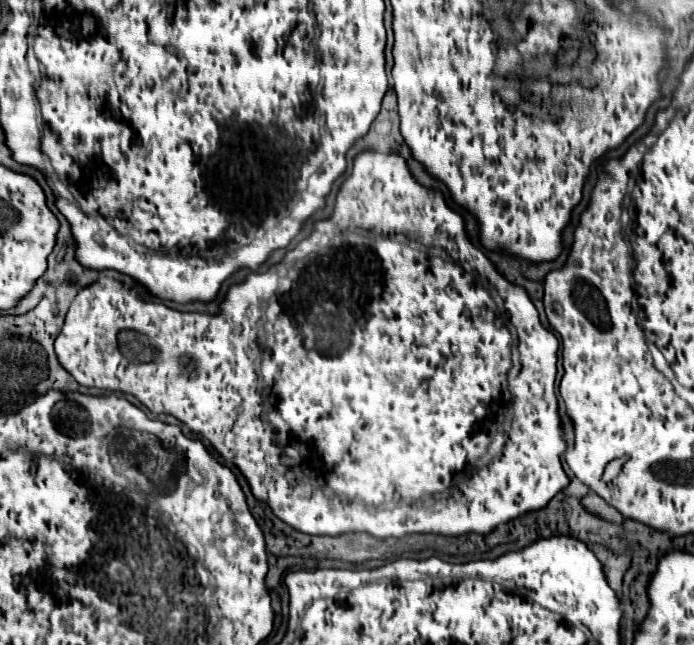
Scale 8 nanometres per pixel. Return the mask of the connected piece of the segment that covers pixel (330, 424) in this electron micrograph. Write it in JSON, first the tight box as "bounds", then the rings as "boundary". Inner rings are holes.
{"bounds":[55,152,569,538],"boundary":[[[361,152],[361,154],[359,154],[359,156],[357,156],[357,158],[355,158],[355,162],[353,162],[353,174],[351,174],[351,176],[349,176],[349,180],[347,180],[347,182],[345,182],[345,184],[343,184],[343,190],[339,190],[339,196],[337,196],[337,206],[335,206],[335,214],[333,214],[333,216],[331,216],[331,218],[328,218],[328,219],[326,219],[326,220],[322,220],[322,221],[316,221],[316,222],[314,222],[314,231],[313,231],[313,236],[309,236],[309,238],[307,238],[307,240],[303,240],[303,242],[301,242],[301,244],[299,244],[299,246],[297,246],[297,248],[295,248],[295,250],[291,250],[291,252],[287,252],[287,256],[285,256],[285,260],[283,260],[283,262],[281,262],[281,264],[276,264],[276,265],[273,265],[273,266],[271,266],[271,267],[270,267],[270,268],[269,268],[269,269],[268,269],[268,270],[267,270],[267,271],[266,271],[266,272],[265,272],[265,273],[264,273],[264,274],[248,274],[248,275],[247,275],[247,282],[245,282],[245,284],[237,284],[237,286],[231,286],[231,288],[229,288],[229,292],[227,292],[227,296],[225,296],[225,300],[223,300],[223,302],[221,302],[221,314],[219,314],[219,316],[205,316],[205,314],[183,314],[183,312],[177,312],[177,310],[171,310],[171,308],[167,308],[167,306],[157,306],[157,304],[153,304],[153,302],[145,302],[145,300],[139,300],[139,292],[137,292],[137,286],[133,286],[133,288],[131,288],[131,290],[129,290],[129,288],[127,288],[127,286],[123,286],[123,284],[121,284],[121,282],[119,282],[119,280],[113,280],[113,278],[111,278],[111,280],[103,280],[103,282],[95,282],[95,284],[91,284],[91,286],[87,286],[87,288],[83,288],[83,290],[81,290],[81,292],[79,292],[79,294],[77,294],[77,296],[75,296],[75,300],[73,300],[73,304],[71,304],[71,308],[69,308],[69,312],[67,312],[67,320],[65,320],[65,326],[63,326],[63,330],[61,330],[61,334],[59,334],[59,336],[57,336],[57,340],[55,340],[55,352],[57,352],[57,358],[59,358],[59,362],[61,362],[61,366],[63,366],[63,368],[65,368],[65,370],[67,370],[67,372],[69,372],[69,374],[71,374],[71,376],[73,376],[73,378],[75,378],[75,380],[77,380],[77,382],[79,382],[79,384],[81,384],[81,386],[86,386],[86,387],[87,387],[87,388],[99,388],[99,389],[101,389],[101,390],[105,390],[105,391],[108,391],[108,392],[119,392],[119,393],[120,393],[120,394],[131,394],[131,396],[135,396],[135,398],[137,398],[137,400],[139,400],[139,402],[141,402],[141,404],[143,404],[143,406],[147,406],[147,408],[149,408],[149,410],[151,410],[151,412],[153,412],[153,414],[155,414],[155,416],[159,416],[159,414],[171,414],[171,416],[175,416],[175,418],[177,418],[177,420],[179,420],[179,422],[183,422],[183,424],[185,424],[185,426],[187,426],[187,428],[189,428],[189,430],[191,430],[191,432],[197,432],[197,434],[201,434],[201,436],[203,436],[203,438],[207,438],[207,440],[209,440],[209,442],[211,442],[211,444],[213,444],[213,446],[215,446],[215,450],[217,450],[217,452],[219,452],[219,454],[221,454],[221,456],[223,456],[223,458],[225,458],[225,460],[229,460],[229,462],[233,462],[233,464],[235,464],[235,466],[237,466],[237,468],[239,468],[239,470],[241,470],[241,472],[243,472],[243,476],[245,476],[245,478],[247,478],[247,482],[249,482],[249,486],[251,486],[251,492],[253,492],[253,494],[255,494],[255,498],[257,498],[257,500],[261,500],[261,502],[265,502],[265,504],[269,504],[269,506],[271,506],[271,510],[273,510],[273,514],[275,514],[275,516],[277,516],[277,518],[281,518],[281,520],[283,520],[283,522],[285,522],[285,524],[289,524],[289,526],[291,526],[291,528],[295,528],[295,530],[299,530],[299,532],[305,532],[305,534],[323,534],[323,536],[339,536],[339,534],[347,534],[347,532],[367,532],[367,534],[371,534],[371,536],[377,536],[377,538],[389,538],[389,536],[393,536],[393,538],[401,538],[401,536],[407,536],[407,534],[429,534],[429,532],[431,532],[431,534],[443,534],[443,536],[461,536],[461,534],[469,534],[469,532],[475,532],[475,534],[489,534],[489,532],[491,532],[491,530],[493,530],[493,528],[495,528],[495,526],[499,526],[499,524],[503,524],[503,522],[509,522],[509,520],[513,520],[513,518],[515,518],[515,516],[521,516],[521,514],[525,514],[525,512],[531,512],[531,510],[539,510],[539,508],[543,508],[543,504],[547,504],[547,500],[551,500],[551,496],[555,496],[555,494],[557,494],[557,492],[561,492],[561,490],[563,490],[563,488],[565,488],[565,486],[567,486],[567,484],[569,484],[569,478],[567,478],[567,474],[565,474],[565,472],[563,472],[563,468],[561,468],[561,454],[563,454],[563,452],[565,452],[565,440],[563,440],[563,438],[561,438],[561,426],[559,426],[559,424],[561,424],[561,422],[559,422],[559,414],[557,414],[557,398],[555,398],[555,388],[553,388],[553,386],[555,386],[555,372],[557,372],[557,368],[555,368],[555,366],[557,366],[557,350],[559,350],[559,342],[557,342],[557,338],[555,338],[555,336],[553,336],[553,332],[549,332],[549,330],[545,330],[545,328],[543,328],[543,325],[542,325],[542,323],[541,323],[541,321],[540,321],[540,318],[539,318],[539,314],[537,314],[537,308],[535,308],[535,306],[533,306],[533,302],[531,302],[531,300],[529,300],[529,296],[527,296],[527,292],[525,292],[525,290],[523,290],[523,288],[519,288],[519,286],[513,286],[513,284],[511,284],[511,282],[507,282],[507,280],[505,280],[505,278],[503,278],[503,276],[501,276],[501,274],[499,274],[499,272],[497,272],[497,270],[495,270],[495,266],[493,266],[493,264],[491,264],[491,260],[490,260],[490,259],[489,259],[489,258],[488,258],[488,256],[487,256],[487,254],[486,254],[486,252],[485,252],[485,251],[484,251],[484,250],[479,250],[479,248],[477,248],[477,246],[475,246],[475,245],[474,245],[474,244],[471,244],[471,242],[469,242],[469,238],[467,238],[467,236],[465,236],[465,230],[463,230],[463,228],[465,228],[465,224],[463,224],[463,218],[461,218],[461,214],[457,214],[457,212],[453,212],[453,210],[451,210],[451,208],[449,208],[449,206],[447,206],[447,202],[445,202],[445,198],[443,198],[443,194],[441,194],[441,192],[433,192],[433,190],[427,190],[427,188],[423,188],[423,186],[421,186],[421,184],[419,184],[419,182],[415,182],[415,178],[413,178],[413,176],[411,176],[411,172],[409,172],[409,168],[407,168],[407,162],[405,162],[405,160],[403,160],[403,158],[401,158],[401,156],[399,156],[399,154],[389,154],[389,156],[385,156],[385,154],[379,154],[379,152]],[[395,234],[402,234],[402,235],[404,235],[404,236],[405,236],[405,237],[406,237],[406,238],[407,238],[407,239],[408,239],[408,240],[410,240],[410,241],[414,241],[414,242],[416,242],[416,243],[418,243],[418,244],[420,244],[420,245],[423,245],[423,246],[426,246],[426,247],[432,247],[432,248],[436,248],[436,246],[437,246],[437,248],[441,248],[441,249],[444,249],[444,248],[445,248],[445,252],[447,252],[447,254],[449,254],[449,256],[451,256],[451,260],[453,260],[453,262],[447,262],[447,260],[441,260],[441,258],[427,258],[427,256],[425,256],[425,254],[423,254],[423,252],[419,252],[419,250],[411,250],[411,248],[409,248],[409,246],[399,246],[399,244],[395,244],[395,242],[394,242],[394,241],[395,241]],[[475,272],[477,272],[477,274],[479,274],[479,276],[481,276],[481,278],[483,278],[483,280],[485,280],[485,282],[489,282],[489,284],[491,284],[491,286],[493,286],[493,288],[495,288],[495,290],[497,290],[497,292],[499,292],[499,296],[501,296],[501,300],[503,300],[503,308],[505,308],[505,312],[507,312],[507,318],[509,318],[509,324],[511,324],[511,326],[513,326],[513,328],[515,328],[515,330],[517,330],[517,344],[516,344],[516,346],[513,346],[513,347],[512,347],[512,363],[513,363],[513,366],[512,366],[512,368],[511,368],[511,342],[513,342],[513,340],[511,340],[511,334],[509,334],[509,332],[507,332],[507,328],[505,328],[505,326],[504,326],[504,324],[503,324],[503,321],[502,321],[502,319],[501,319],[501,318],[499,318],[499,316],[497,316],[497,304],[495,304],[495,302],[493,302],[493,298],[491,298],[491,290],[489,290],[489,288],[483,288],[483,280],[479,280],[479,276],[475,276]],[[261,318],[265,318],[265,324],[263,324],[263,328],[265,328],[265,332],[267,332],[267,336],[265,336],[265,338],[267,338],[267,340],[265,340],[265,350],[269,350],[269,354],[267,354],[267,358],[269,358],[269,362],[267,362],[267,363],[265,363],[265,364],[267,364],[267,370],[261,370],[261,371],[262,371],[262,372],[261,372],[261,373],[262,373],[262,377],[263,377],[263,386],[261,386],[261,388],[263,388],[263,390],[261,390],[261,388],[259,388],[259,376],[258,376],[258,372],[257,372],[257,370],[258,370],[258,365],[259,365],[259,364],[260,364],[260,363],[261,363],[261,362],[263,362],[263,360],[262,360],[262,359],[263,359],[263,349],[262,349],[262,347],[261,347],[261,343],[262,343],[262,338],[261,338],[261,336],[260,336],[260,335],[259,335],[259,328],[257,328],[257,322],[259,322],[259,320],[261,320]],[[505,382],[509,382],[509,390],[511,390],[511,394],[513,394],[513,418],[511,418],[511,432],[509,432],[509,440],[507,440],[507,444],[505,444],[505,448],[503,448],[503,452],[501,452],[501,456],[499,456],[499,458],[495,458],[495,460],[491,460],[491,462],[487,462],[487,464],[485,464],[485,466],[479,466],[479,468],[475,468],[475,466],[477,466],[477,462],[479,462],[479,460],[481,460],[481,458],[483,458],[483,456],[485,456],[485,452],[487,452],[487,446],[489,446],[489,442],[491,442],[491,436],[493,436],[493,434],[495,434],[495,430],[497,430],[497,426],[501,426],[501,420],[497,420],[497,418],[495,418],[495,416],[493,416],[493,414],[491,414],[491,412],[489,412],[489,404],[491,404],[491,400],[501,400],[501,394],[503,394],[503,390],[501,390],[501,388],[503,388],[503,386],[507,386],[507,384],[505,384]],[[531,414],[539,414],[539,420],[531,420]]]}

